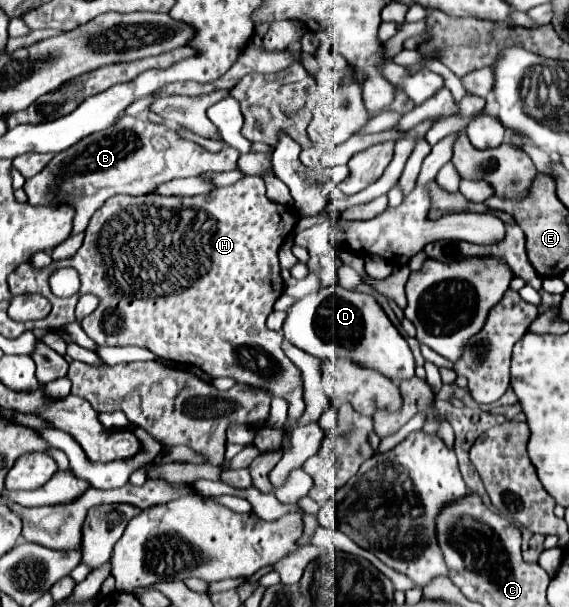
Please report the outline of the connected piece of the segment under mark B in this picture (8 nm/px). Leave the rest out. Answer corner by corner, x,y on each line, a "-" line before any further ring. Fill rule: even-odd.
121,116
111,128
89,134
87,138
83,138
81,142
77,142
65,152
55,154
53,164
45,166
39,174
29,178
23,190
29,196
29,204
33,206
47,206
51,202
53,204
71,202
75,208
71,234
83,232
93,212
101,208
109,196
115,194
139,196
151,192
157,184
169,182
173,178
199,176
201,172
207,170
215,170
215,172
235,170
239,158
237,150
233,150
231,146
213,154
195,142
183,140
173,128
165,124
153,124
149,120
141,120
135,116
-
67,164
69,164
69,174
67,174
-
43,180
49,180
49,190
43,190

